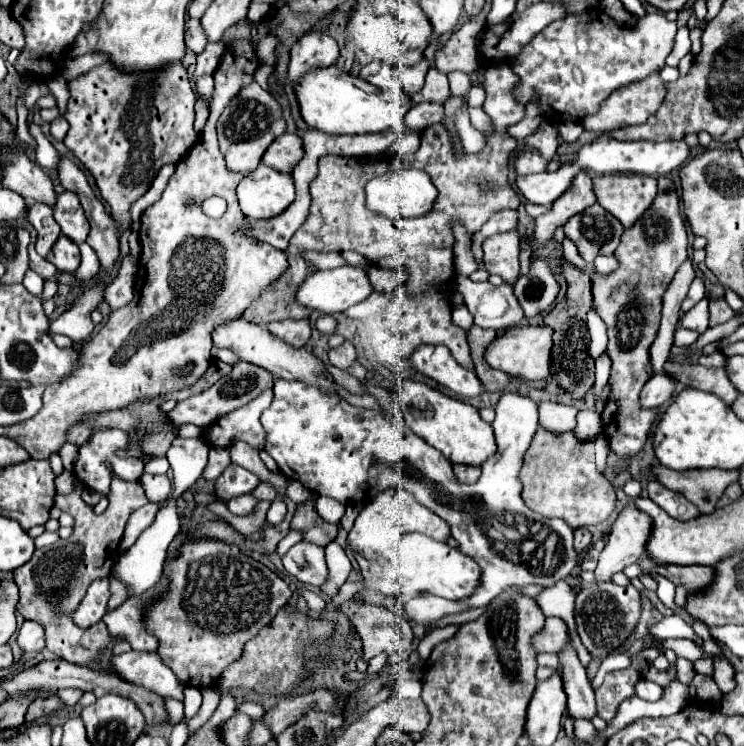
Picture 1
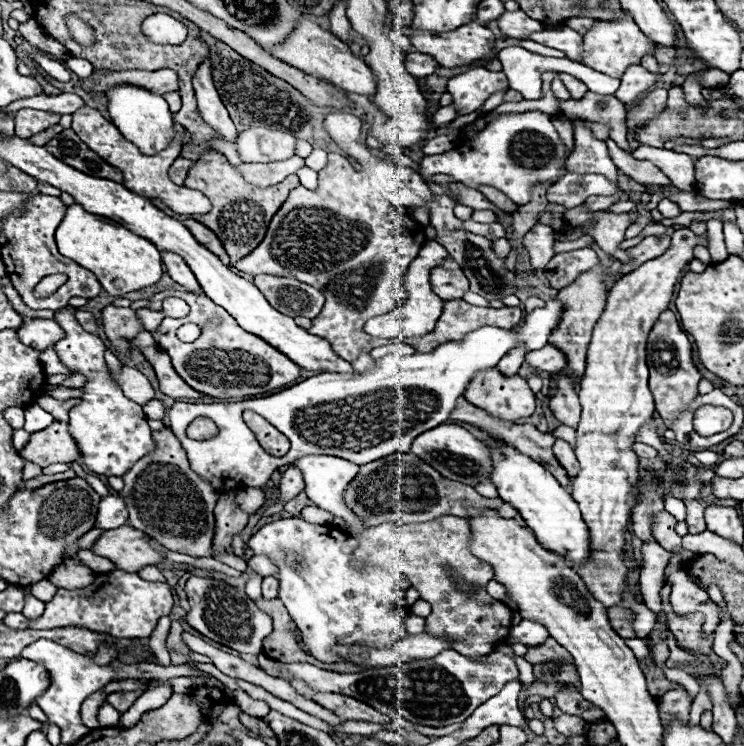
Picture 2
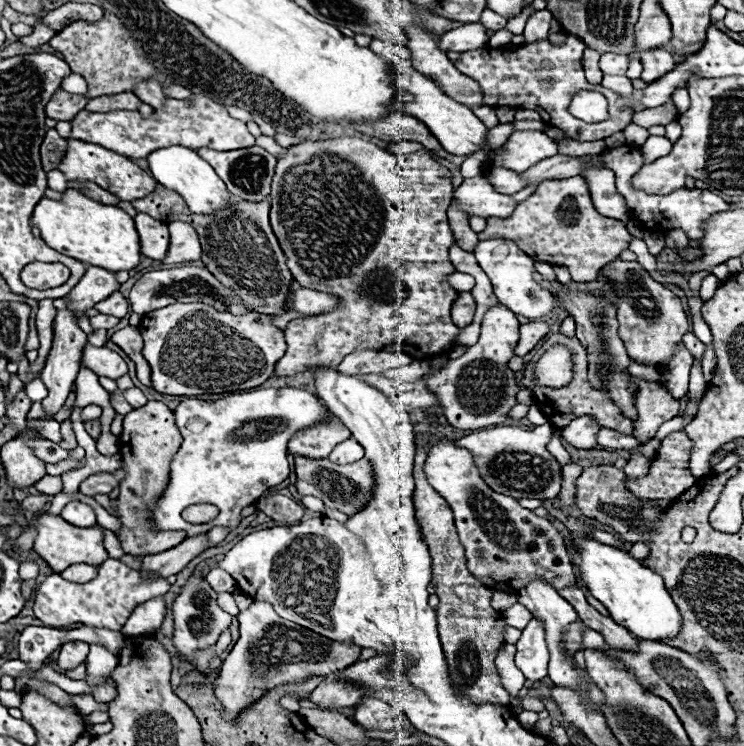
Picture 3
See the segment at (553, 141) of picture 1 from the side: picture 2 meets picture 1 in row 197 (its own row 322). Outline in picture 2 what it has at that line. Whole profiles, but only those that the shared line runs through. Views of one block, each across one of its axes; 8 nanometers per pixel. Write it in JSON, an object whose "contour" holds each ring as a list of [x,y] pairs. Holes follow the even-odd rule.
{"contour":[[[340,154],[328,156],[328,166],[318,174],[320,188],[316,192],[298,186],[290,192],[288,200],[274,214],[264,240],[244,258],[240,258],[234,268],[240,272],[256,276],[258,272],[270,272],[274,276],[286,276],[302,280],[314,288],[318,288],[326,302],[322,312],[312,318],[310,332],[328,340],[332,350],[342,356],[342,360],[352,362],[358,358],[362,350],[370,350],[382,344],[390,344],[390,340],[368,336],[362,326],[368,318],[386,314],[396,306],[394,284],[404,276],[408,264],[418,256],[418,250],[426,242],[424,228],[410,220],[404,212],[398,212],[386,200],[372,192],[368,176],[352,168],[348,158]],[[446,300],[442,316],[434,332],[418,338],[418,352],[430,352],[446,340],[460,340],[466,332],[482,324],[498,324],[498,328],[514,328],[522,318],[520,308],[486,308],[470,306],[464,300]]]}

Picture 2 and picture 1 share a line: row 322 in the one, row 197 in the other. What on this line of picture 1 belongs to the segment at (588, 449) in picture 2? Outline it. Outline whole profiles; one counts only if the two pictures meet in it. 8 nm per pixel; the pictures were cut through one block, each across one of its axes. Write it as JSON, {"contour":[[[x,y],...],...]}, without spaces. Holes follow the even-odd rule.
{"contour":[[[606,174],[594,178],[598,204],[630,228],[656,198],[656,178],[640,174]]]}

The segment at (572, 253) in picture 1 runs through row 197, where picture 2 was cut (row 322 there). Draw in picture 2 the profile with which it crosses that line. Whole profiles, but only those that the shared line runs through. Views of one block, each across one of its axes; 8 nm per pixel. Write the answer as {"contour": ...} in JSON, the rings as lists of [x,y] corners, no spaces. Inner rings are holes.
{"contour":[[[664,310],[650,330],[648,336],[648,368],[650,368],[650,392],[654,394],[656,412],[662,416],[664,424],[670,428],[678,414],[688,408],[688,404],[698,396],[696,388],[700,382],[700,374],[692,362],[692,346],[688,342],[686,332],[680,328],[672,310]]]}

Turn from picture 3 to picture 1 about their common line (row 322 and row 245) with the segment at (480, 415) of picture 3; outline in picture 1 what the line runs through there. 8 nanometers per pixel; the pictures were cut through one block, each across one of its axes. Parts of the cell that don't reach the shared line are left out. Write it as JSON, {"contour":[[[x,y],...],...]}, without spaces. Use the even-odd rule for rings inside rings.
{"contour":[[[518,228],[506,234],[494,234],[484,240],[484,262],[490,274],[502,276],[504,282],[512,284],[520,274],[520,232]]]}

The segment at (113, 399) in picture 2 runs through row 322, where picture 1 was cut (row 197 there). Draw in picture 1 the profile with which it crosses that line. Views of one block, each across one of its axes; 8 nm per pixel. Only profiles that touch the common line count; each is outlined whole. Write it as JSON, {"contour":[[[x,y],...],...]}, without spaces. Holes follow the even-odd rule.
{"contour":[[[62,192],[56,202],[54,218],[60,224],[62,232],[74,240],[76,244],[84,242],[88,236],[88,220],[84,216],[84,210],[80,206],[80,200],[74,192]]]}

